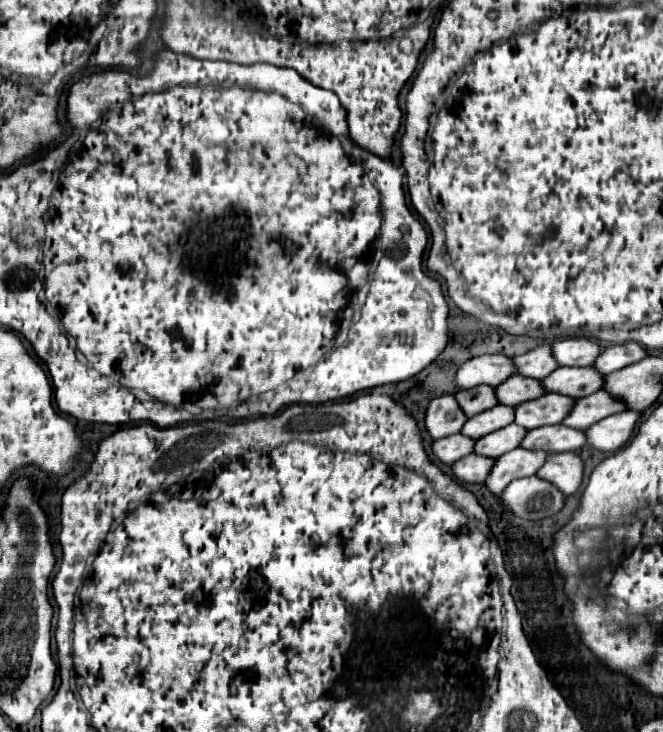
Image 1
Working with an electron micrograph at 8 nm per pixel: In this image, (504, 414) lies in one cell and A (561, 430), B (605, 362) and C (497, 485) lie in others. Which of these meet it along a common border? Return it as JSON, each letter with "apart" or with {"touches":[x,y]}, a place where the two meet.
{"A":"apart","B":"apart","C":"apart"}

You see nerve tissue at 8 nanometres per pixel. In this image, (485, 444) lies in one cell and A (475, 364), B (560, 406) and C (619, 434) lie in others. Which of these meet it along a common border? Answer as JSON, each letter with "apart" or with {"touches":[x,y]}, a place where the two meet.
{"A":"apart","B":{"touches":[521,426]},"C":"apart"}

